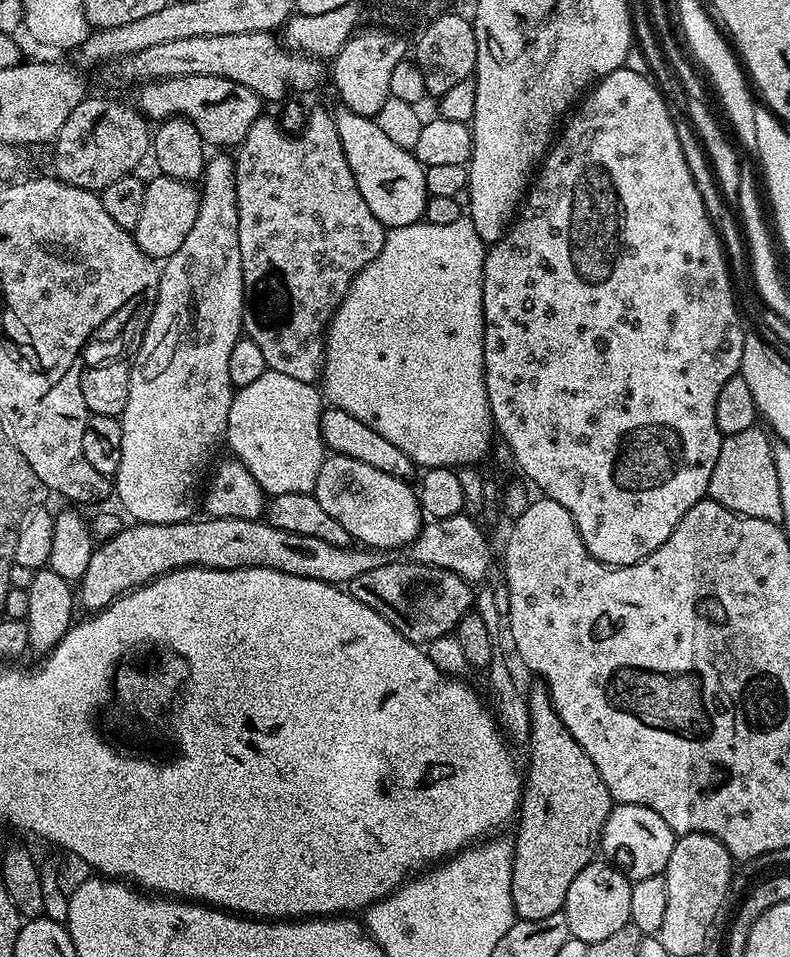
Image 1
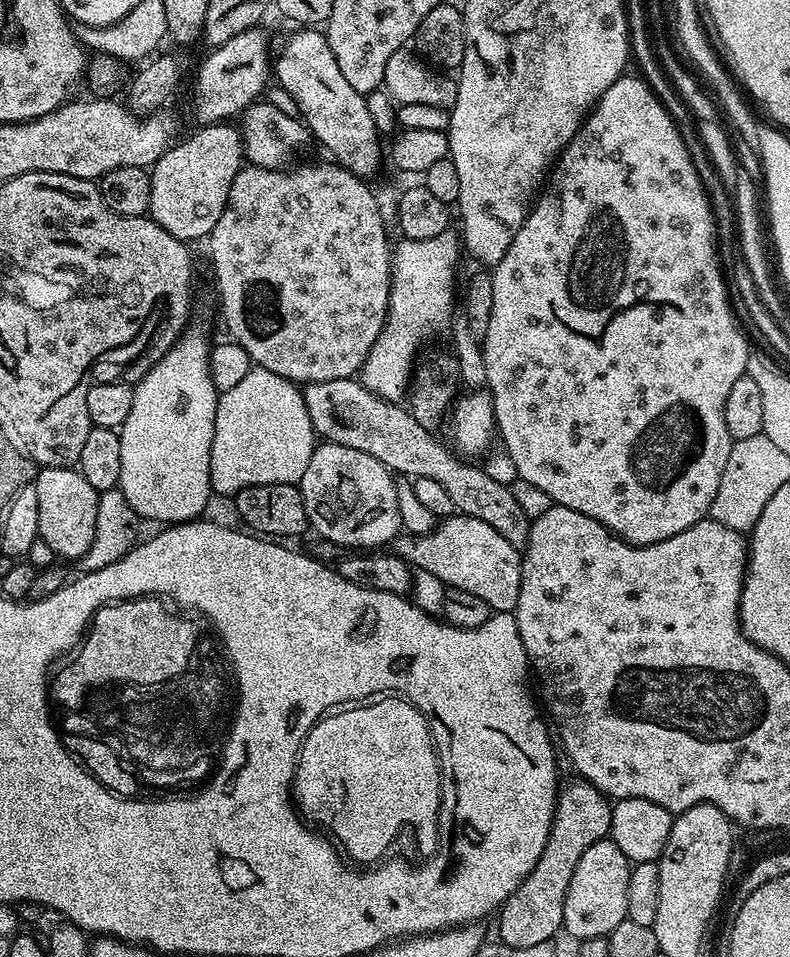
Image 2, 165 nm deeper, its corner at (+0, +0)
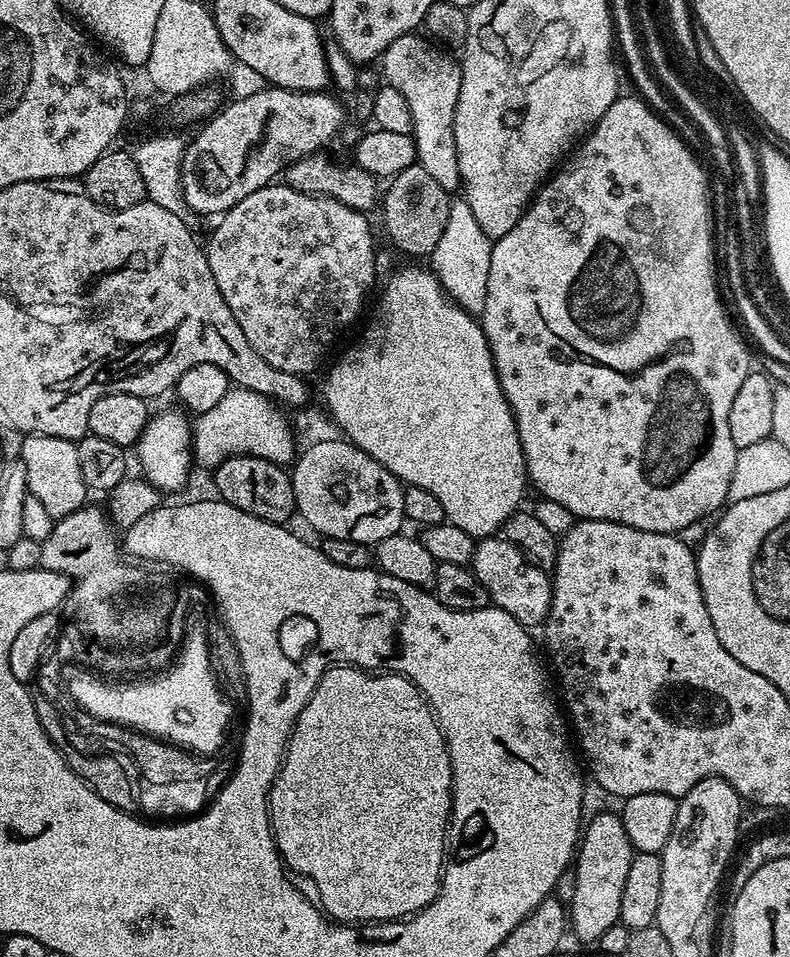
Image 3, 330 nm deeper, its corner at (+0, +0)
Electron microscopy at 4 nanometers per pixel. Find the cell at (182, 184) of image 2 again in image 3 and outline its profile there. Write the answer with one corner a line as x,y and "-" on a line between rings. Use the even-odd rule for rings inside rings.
267,86
258,94
253,94
250,97
242,97
240,99
233,99
232,104
225,103
223,107
219,109
203,125
204,128
192,141
188,140
184,149
184,161
181,164
181,190
184,191
184,199
201,218
219,217
225,212
229,212
238,202
242,202
242,198
246,198
246,194
254,194
254,190
259,188
265,188
266,185
273,183
277,179
276,176
283,173
295,160
301,160
303,156
310,156
321,151
320,148
323,144
328,144
336,136
336,131
344,124
344,110
346,114
346,108
343,108
334,97
331,96
331,91
325,90
323,92
295,92
289,88
278,88
275,86

